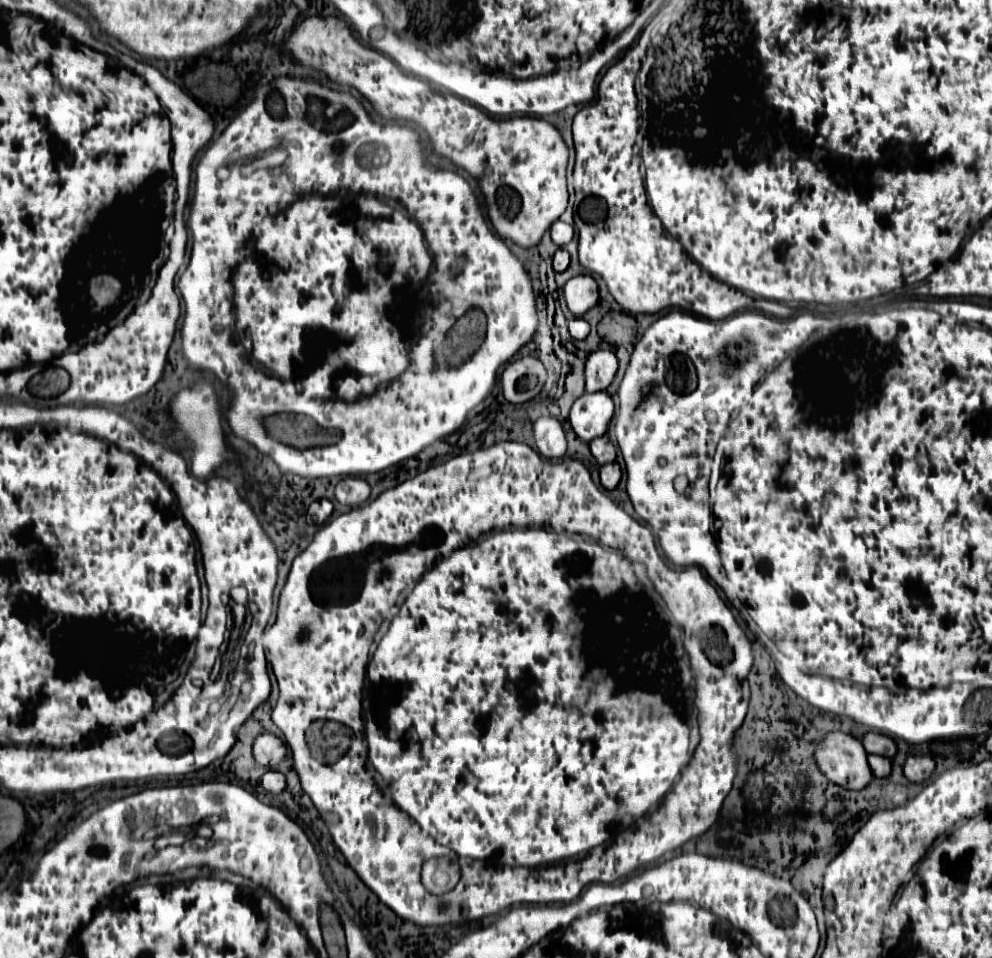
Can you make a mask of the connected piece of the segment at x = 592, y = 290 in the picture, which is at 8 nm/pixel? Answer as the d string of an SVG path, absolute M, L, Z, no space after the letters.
M579 275L569 279L563 287L563 293L565 293L567 307L575 317L581 317L583 313L587 313L599 299L597 283L589 275Z

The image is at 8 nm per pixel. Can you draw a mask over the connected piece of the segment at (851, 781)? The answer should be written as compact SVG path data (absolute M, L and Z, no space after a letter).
M841 731L823 735L815 747L815 761L821 773L843 789L859 791L873 777L861 741Z

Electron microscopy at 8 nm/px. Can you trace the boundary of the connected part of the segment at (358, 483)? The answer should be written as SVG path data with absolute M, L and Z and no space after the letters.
M345 477L335 487L335 499L347 507L355 507L355 505L367 501L369 493L371 493L371 489L369 489L367 481L363 481L361 477Z

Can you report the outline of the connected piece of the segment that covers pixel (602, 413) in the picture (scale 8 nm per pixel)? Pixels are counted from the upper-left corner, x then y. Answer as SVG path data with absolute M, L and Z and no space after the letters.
M597 391L597 393L583 393L575 401L569 421L579 439L591 441L607 431L611 417L613 417L611 397L605 391Z

